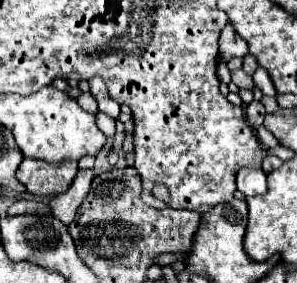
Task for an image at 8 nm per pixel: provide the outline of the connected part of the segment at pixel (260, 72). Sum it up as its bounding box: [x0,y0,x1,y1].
[253,67,277,97]

